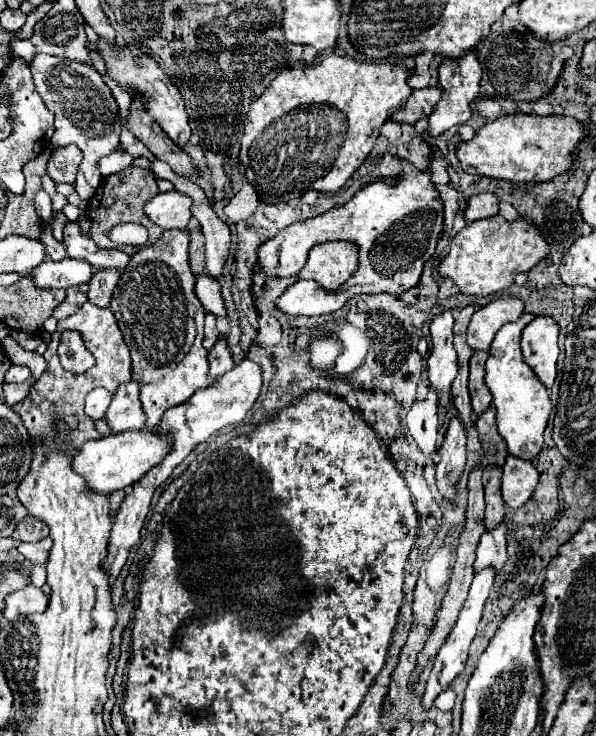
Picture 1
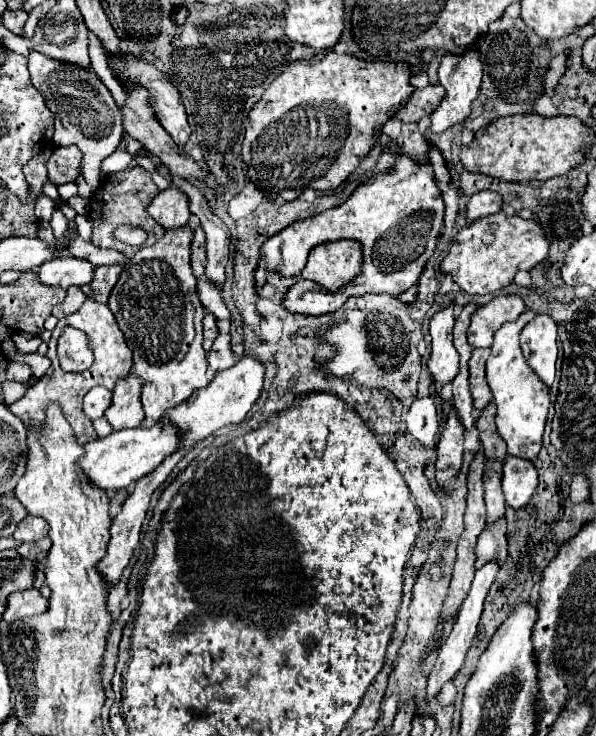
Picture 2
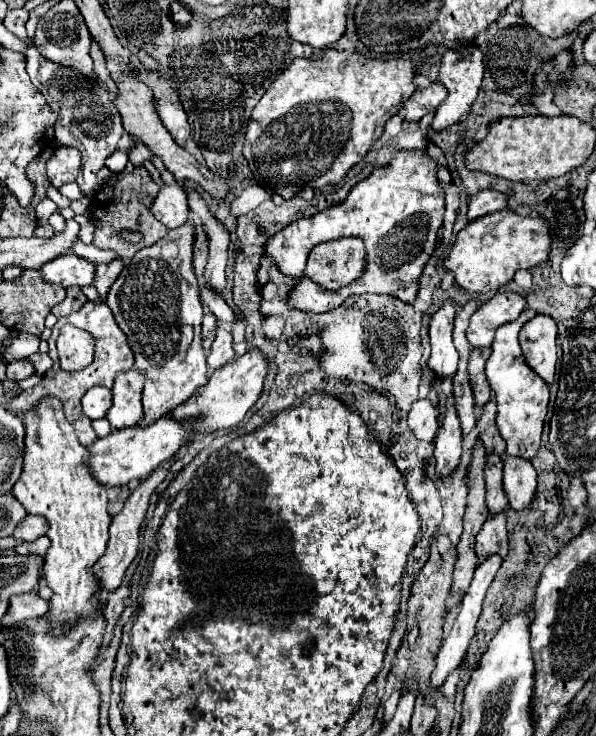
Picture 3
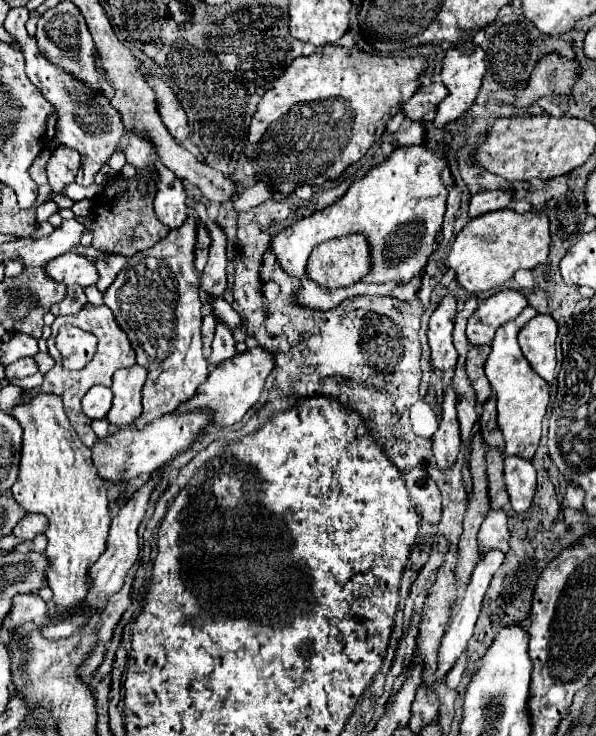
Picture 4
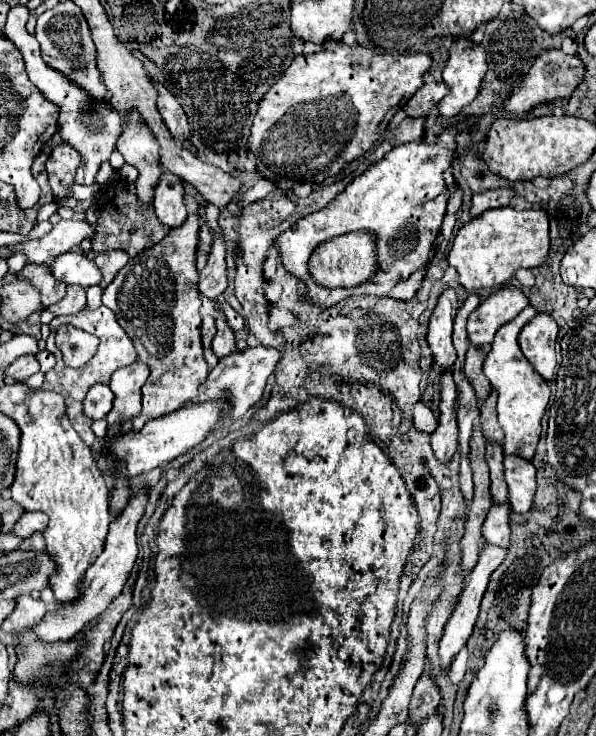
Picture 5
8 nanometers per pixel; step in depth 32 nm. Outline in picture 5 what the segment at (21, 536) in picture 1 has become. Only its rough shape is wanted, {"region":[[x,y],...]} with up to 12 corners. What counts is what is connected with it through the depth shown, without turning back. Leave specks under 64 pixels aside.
{"region":[[24,512],[14,524],[16,536],[30,538],[48,524],[44,512]]}

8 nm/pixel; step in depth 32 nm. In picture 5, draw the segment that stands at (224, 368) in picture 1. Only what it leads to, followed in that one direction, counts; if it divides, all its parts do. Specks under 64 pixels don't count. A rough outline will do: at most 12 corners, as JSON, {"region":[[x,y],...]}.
{"region":[[216,310],[218,332],[212,350],[218,358],[236,350],[234,332],[222,310]]}

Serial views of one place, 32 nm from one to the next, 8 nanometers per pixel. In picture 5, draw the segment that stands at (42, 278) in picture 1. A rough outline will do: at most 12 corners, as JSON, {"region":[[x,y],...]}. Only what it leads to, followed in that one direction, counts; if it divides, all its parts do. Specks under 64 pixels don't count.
{"region":[[80,250],[58,256],[50,268],[66,284],[102,282],[96,262]]}

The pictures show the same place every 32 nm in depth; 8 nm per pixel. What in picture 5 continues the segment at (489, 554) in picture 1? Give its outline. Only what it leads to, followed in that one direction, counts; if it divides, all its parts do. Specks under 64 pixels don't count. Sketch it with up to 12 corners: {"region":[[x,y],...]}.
{"region":[[494,504],[482,526],[484,540],[508,546],[510,506]]}

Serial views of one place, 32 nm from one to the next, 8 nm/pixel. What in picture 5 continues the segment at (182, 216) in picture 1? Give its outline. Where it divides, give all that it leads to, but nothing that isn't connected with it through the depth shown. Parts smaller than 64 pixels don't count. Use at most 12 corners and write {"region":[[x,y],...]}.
{"region":[[168,170],[156,188],[154,210],[170,228],[188,216],[184,184]]}

